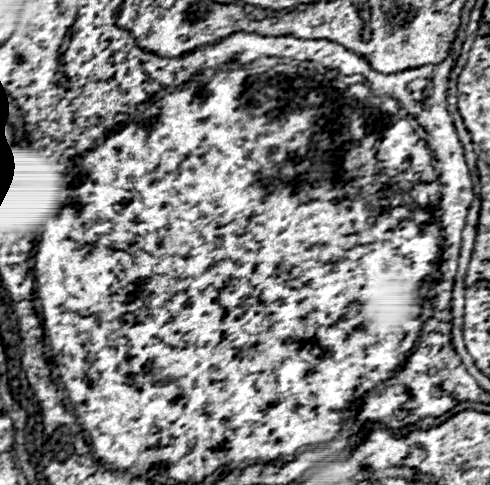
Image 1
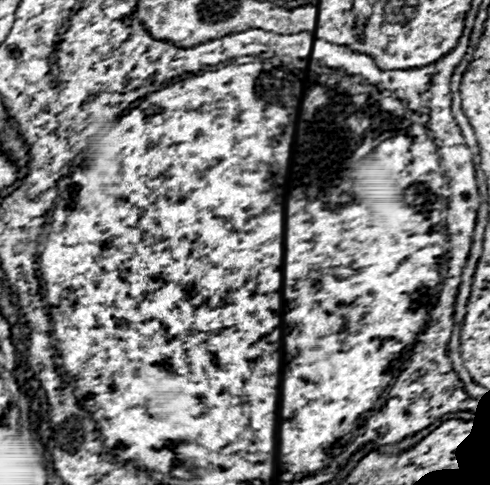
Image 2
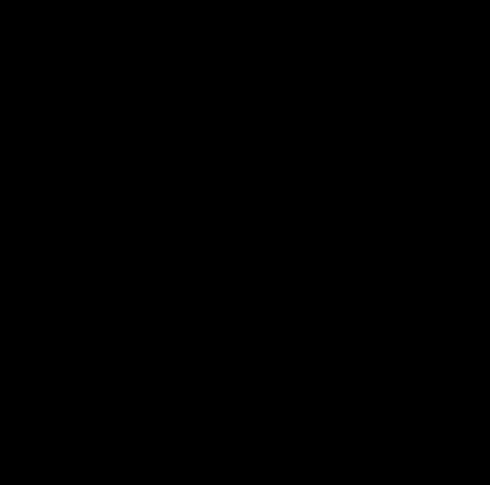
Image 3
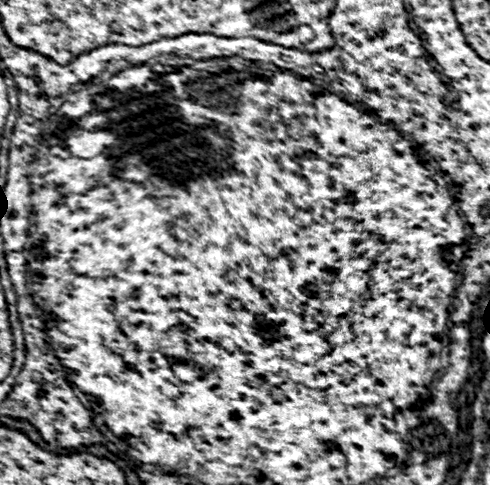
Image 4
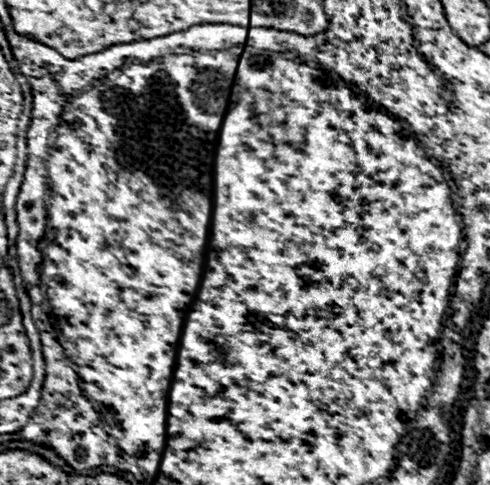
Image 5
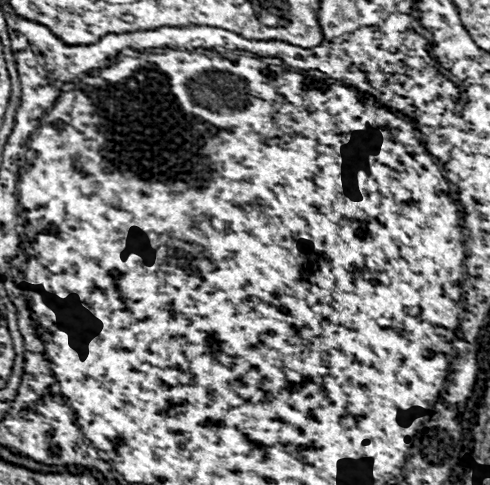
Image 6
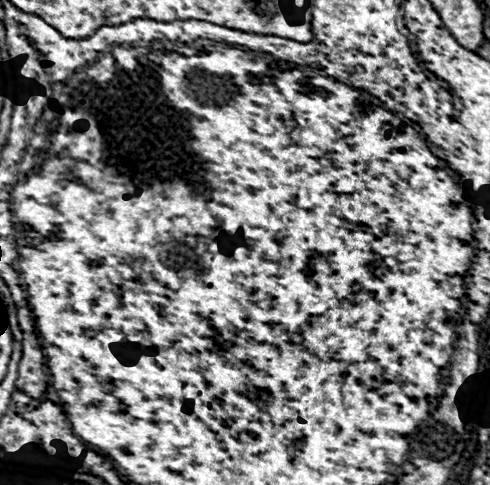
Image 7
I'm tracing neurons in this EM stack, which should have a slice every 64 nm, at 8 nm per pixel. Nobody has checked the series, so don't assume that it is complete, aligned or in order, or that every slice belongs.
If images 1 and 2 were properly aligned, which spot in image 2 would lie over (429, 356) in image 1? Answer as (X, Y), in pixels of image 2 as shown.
(418, 363)

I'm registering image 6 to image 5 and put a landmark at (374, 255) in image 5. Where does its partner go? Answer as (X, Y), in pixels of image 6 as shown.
(379, 250)

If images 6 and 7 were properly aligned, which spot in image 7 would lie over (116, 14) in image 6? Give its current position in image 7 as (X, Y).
(109, 10)

